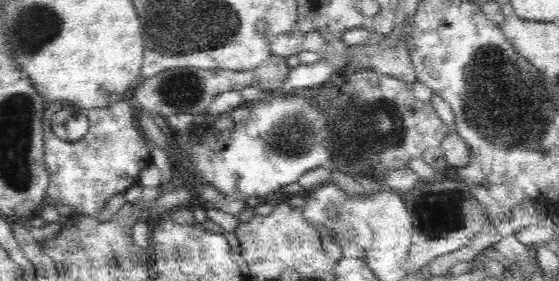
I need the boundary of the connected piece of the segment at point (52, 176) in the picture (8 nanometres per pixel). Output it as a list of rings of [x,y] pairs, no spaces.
[[[59,101],[46,102],[43,116],[44,161],[49,186],[44,202],[55,207],[68,206],[87,216],[96,216],[115,194],[125,193],[137,183],[141,172],[153,163],[151,140],[137,128],[133,108],[127,102],[86,110],[89,128],[79,140],[65,142],[51,130],[53,115],[63,107]]]

